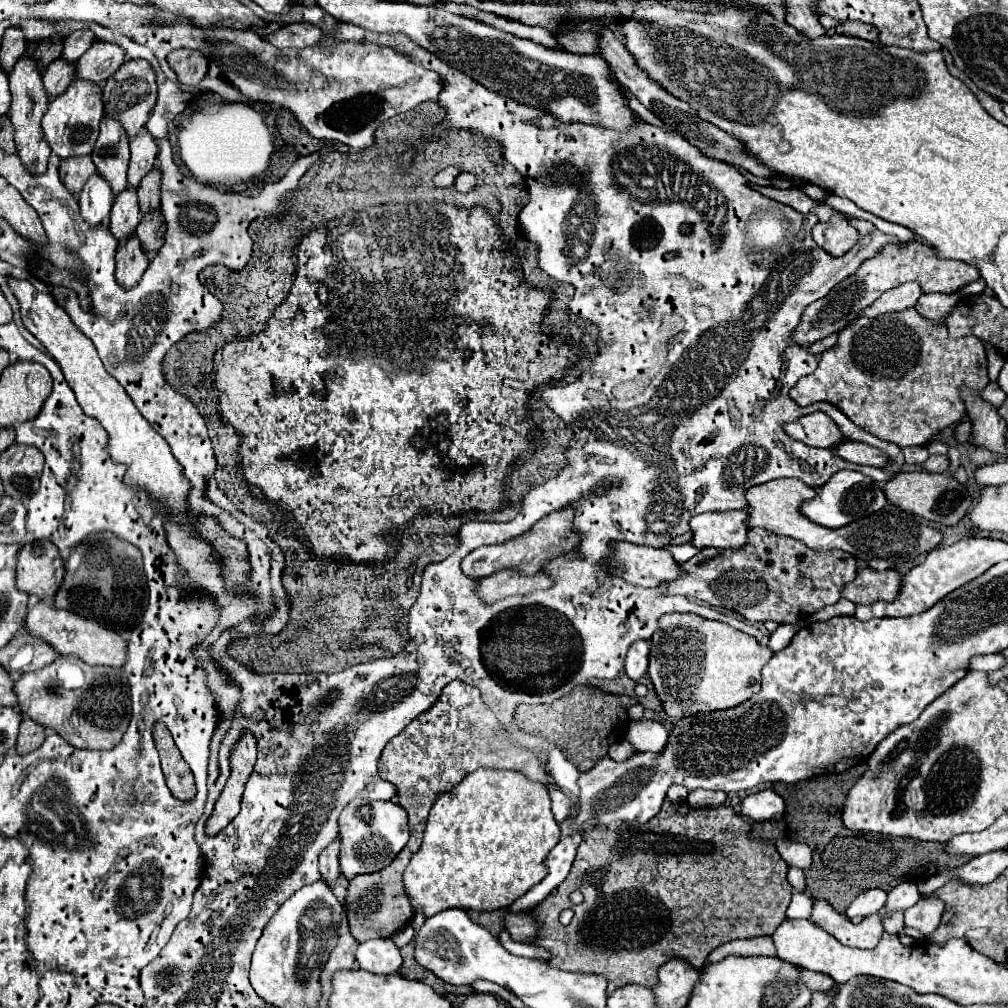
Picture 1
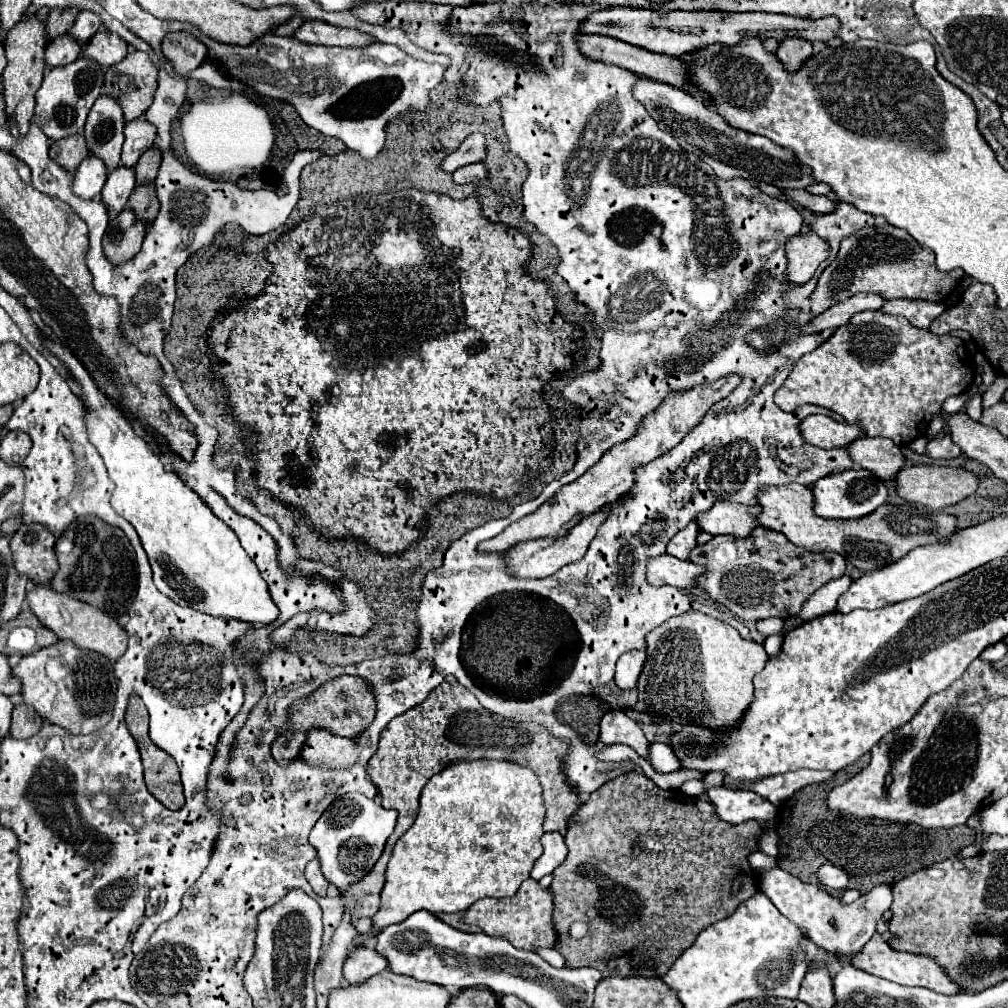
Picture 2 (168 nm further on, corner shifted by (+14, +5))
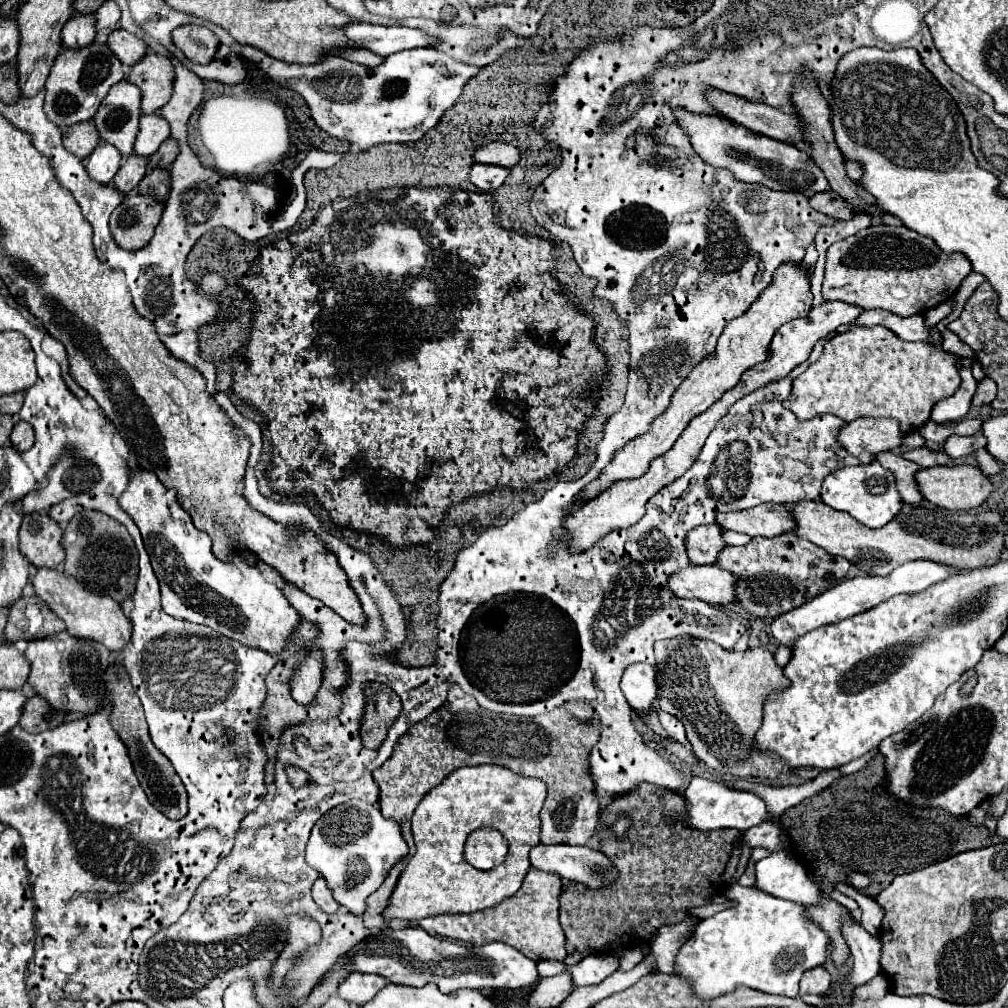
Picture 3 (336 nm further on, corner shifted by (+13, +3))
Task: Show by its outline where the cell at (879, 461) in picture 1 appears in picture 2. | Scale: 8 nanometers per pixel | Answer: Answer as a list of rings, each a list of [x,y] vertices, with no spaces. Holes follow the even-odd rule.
[[[859,438],[847,450],[861,468],[875,472],[881,480],[895,480],[907,462],[901,448],[887,438]]]

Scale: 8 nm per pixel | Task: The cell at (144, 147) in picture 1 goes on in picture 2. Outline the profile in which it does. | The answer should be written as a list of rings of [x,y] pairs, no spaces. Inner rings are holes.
[[[143,118],[127,122],[121,164],[127,166],[127,168],[135,166],[137,160],[139,160],[139,156],[153,146],[155,136],[157,136],[157,128],[151,122],[147,122]]]

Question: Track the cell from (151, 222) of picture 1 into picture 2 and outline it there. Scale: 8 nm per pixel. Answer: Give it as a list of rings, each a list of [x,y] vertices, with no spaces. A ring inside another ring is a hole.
[[[141,184],[135,188],[135,192],[131,194],[127,208],[131,208],[133,212],[137,212],[137,216],[141,220],[145,220],[147,224],[151,224],[159,212],[159,200],[157,200],[157,192],[153,184]]]

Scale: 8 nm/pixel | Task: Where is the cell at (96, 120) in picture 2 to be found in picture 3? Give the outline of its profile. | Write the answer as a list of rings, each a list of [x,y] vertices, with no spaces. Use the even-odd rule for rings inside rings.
[[[118,82],[102,100],[94,116],[94,124],[100,140],[116,146],[122,158],[128,158],[138,134],[140,116],[138,88],[130,86],[128,82]]]

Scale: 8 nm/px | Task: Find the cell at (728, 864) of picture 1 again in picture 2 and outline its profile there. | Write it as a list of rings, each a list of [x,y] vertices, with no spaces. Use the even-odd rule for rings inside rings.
[[[641,772],[617,776],[595,790],[579,808],[575,822],[565,836],[569,856],[553,872],[555,878],[549,886],[555,896],[553,922],[561,940],[557,950],[565,956],[569,968],[589,966],[601,970],[605,976],[611,976],[613,970],[617,970],[619,976],[629,976],[631,972],[639,974],[641,962],[651,958],[657,966],[657,974],[643,976],[665,976],[671,964],[693,944],[705,926],[723,920],[759,890],[757,874],[751,870],[747,856],[757,850],[761,824],[755,820],[741,824],[723,822],[715,816],[715,808],[707,800],[695,800],[679,790],[661,790]],[[589,904],[599,910],[595,920],[585,916]],[[575,920],[589,926],[589,934],[581,940],[569,936],[569,926]]]

